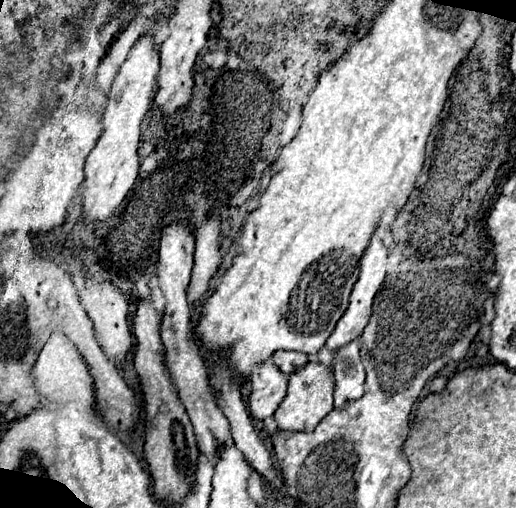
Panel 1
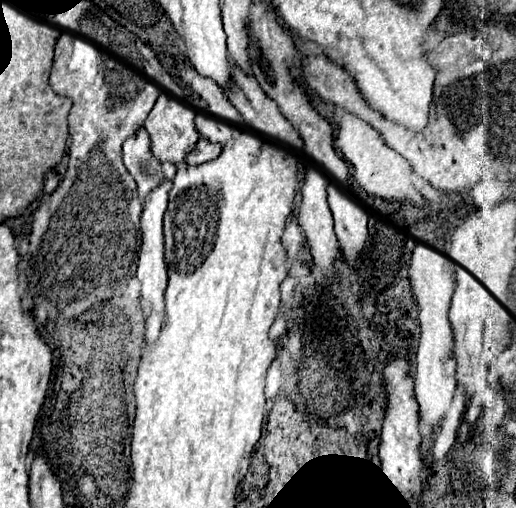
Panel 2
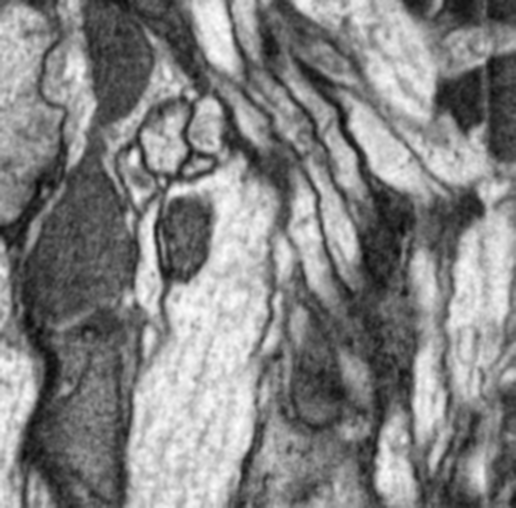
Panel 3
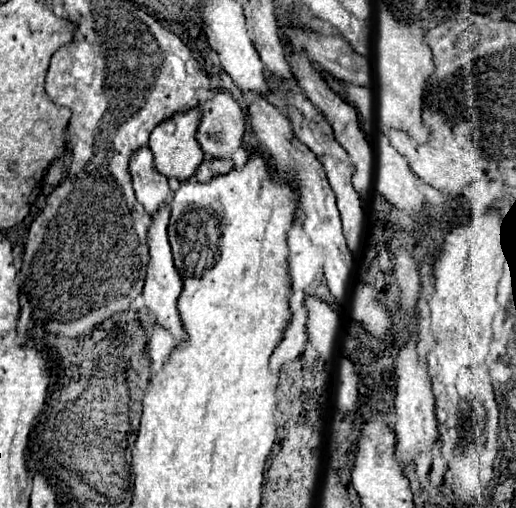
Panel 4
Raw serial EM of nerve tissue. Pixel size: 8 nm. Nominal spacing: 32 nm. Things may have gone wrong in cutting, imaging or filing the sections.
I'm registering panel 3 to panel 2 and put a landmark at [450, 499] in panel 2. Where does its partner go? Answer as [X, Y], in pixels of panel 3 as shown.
[445, 506]

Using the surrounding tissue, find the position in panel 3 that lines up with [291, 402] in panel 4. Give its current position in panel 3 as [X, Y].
[269, 400]

